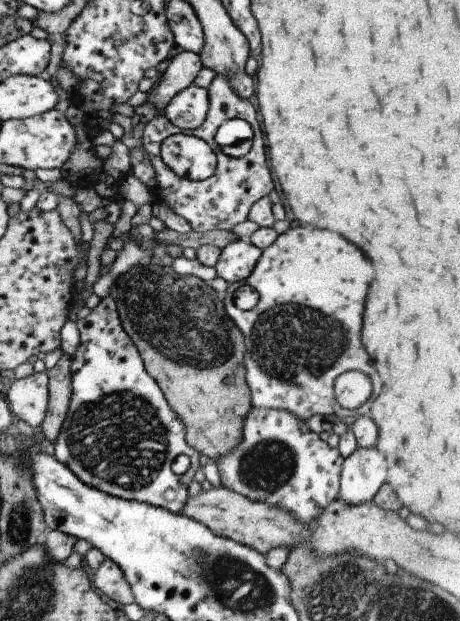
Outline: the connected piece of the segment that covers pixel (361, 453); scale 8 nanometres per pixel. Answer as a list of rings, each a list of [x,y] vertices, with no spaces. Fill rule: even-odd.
[[[376,446],[357,447],[343,459],[336,498],[343,504],[357,506],[372,500],[386,477],[385,459]]]

